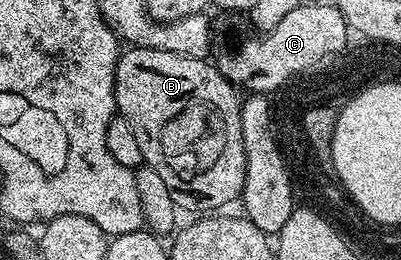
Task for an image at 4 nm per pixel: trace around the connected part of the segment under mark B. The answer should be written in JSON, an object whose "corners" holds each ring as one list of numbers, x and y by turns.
{"corners":[[131,46,124,49,115,65,115,109,118,117,129,120,129,128,137,135,137,145,141,147,141,156,149,168,156,170,169,187,169,196,173,196,176,207,183,210,199,210,195,212,219,212,222,206,238,199,243,193,245,184,245,144,241,136,241,94,240,91,219,71,218,65,212,64,207,58,181,56,177,52,165,52,157,48]]}

